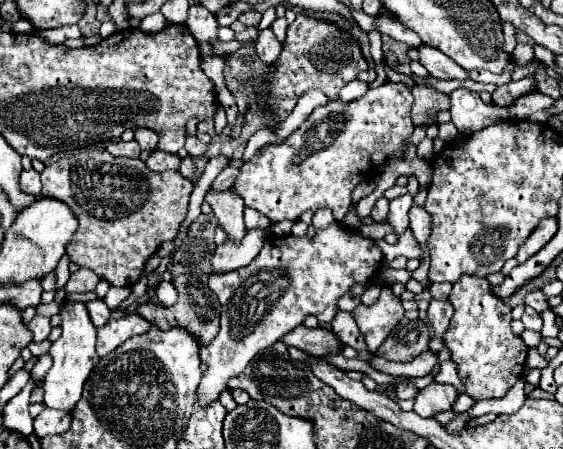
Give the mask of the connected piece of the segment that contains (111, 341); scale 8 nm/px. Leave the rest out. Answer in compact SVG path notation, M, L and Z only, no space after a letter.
M136 313L122 315L120 319L110 319L106 325L102 325L98 329L98 343L96 343L98 355L104 357L104 355L112 353L118 345L122 345L132 335L146 333L148 327L150 327L150 323Z

